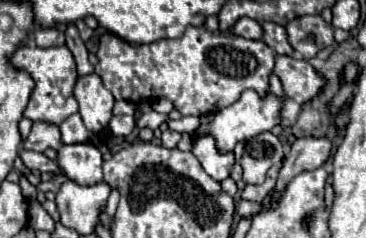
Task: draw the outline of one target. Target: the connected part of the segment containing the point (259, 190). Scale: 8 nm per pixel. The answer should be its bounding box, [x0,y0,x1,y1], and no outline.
[241,167,279,201]

